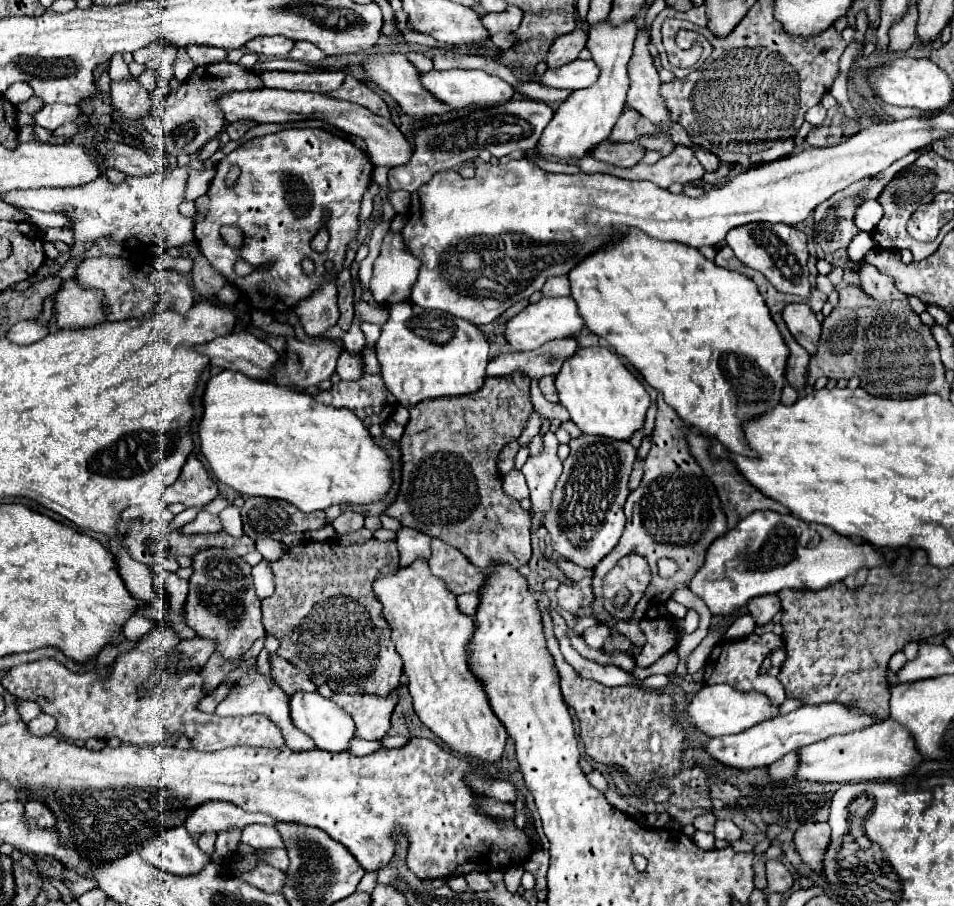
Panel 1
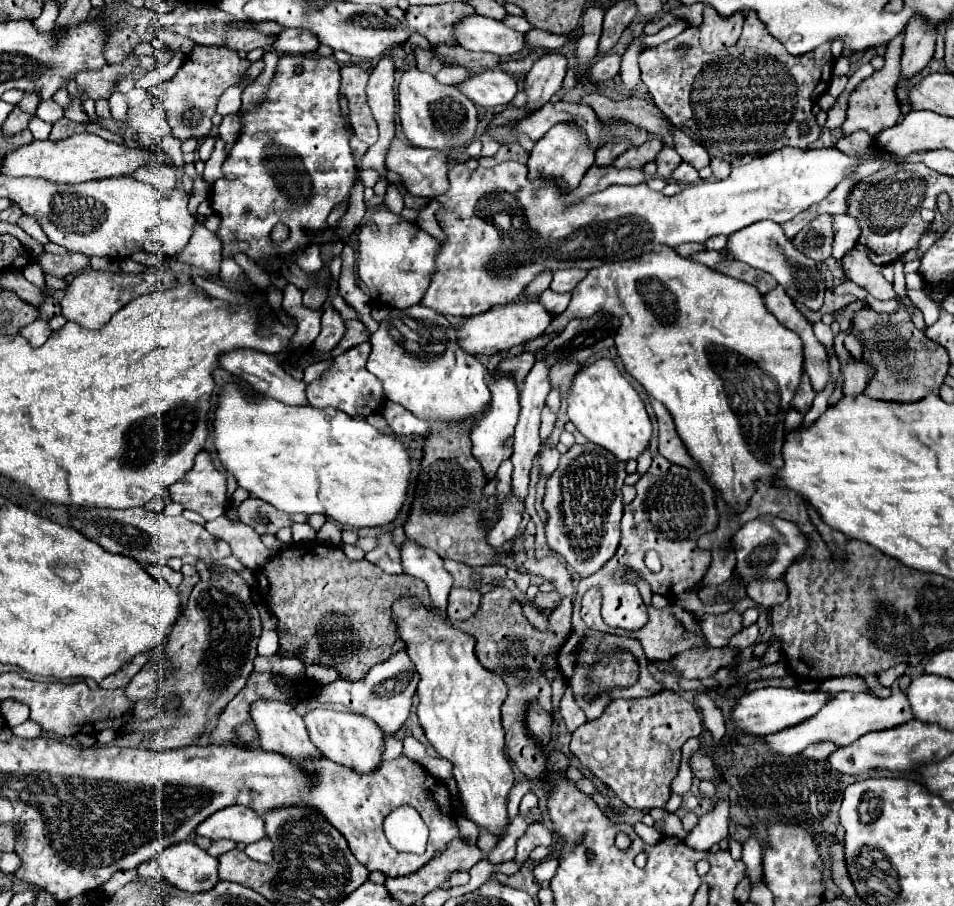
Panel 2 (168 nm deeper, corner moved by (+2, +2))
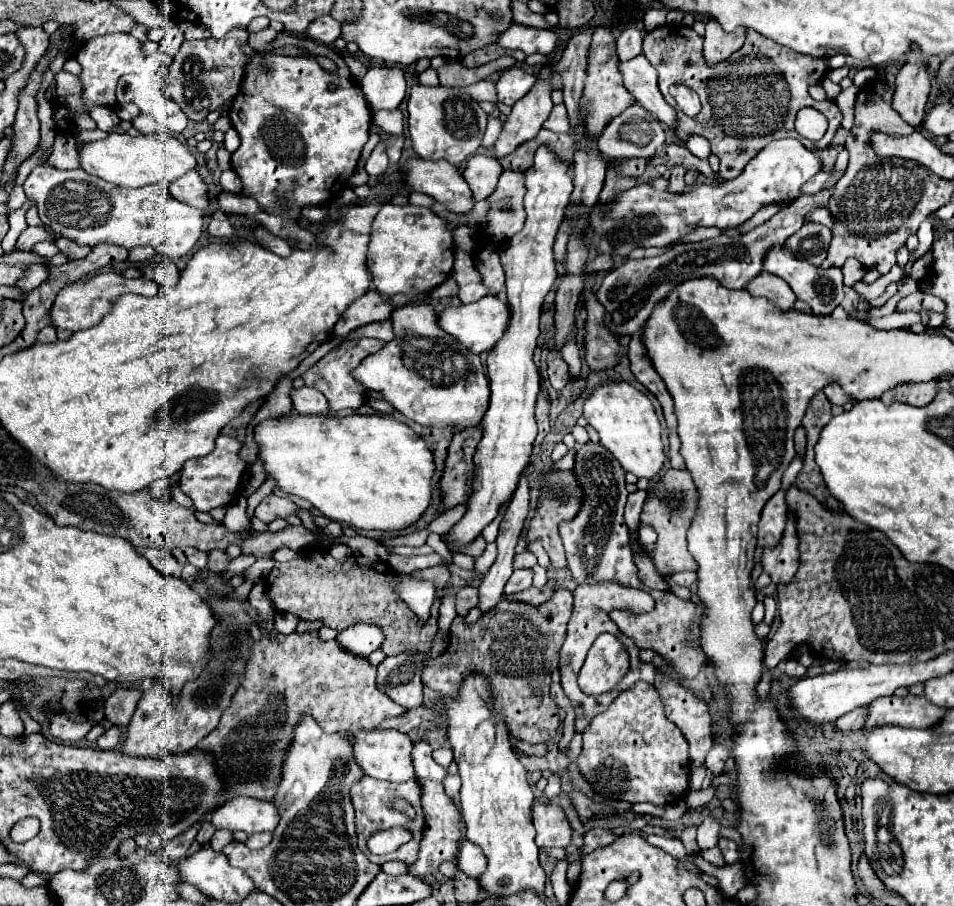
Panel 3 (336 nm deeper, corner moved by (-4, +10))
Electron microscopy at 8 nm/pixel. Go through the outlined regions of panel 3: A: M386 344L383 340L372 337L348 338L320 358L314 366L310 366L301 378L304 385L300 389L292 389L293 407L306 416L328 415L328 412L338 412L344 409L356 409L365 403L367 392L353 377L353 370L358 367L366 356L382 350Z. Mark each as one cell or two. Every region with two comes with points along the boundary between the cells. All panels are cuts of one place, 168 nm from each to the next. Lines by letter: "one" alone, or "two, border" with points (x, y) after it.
A: two, border (305, 386), (317, 389), (326, 398), (330, 410)

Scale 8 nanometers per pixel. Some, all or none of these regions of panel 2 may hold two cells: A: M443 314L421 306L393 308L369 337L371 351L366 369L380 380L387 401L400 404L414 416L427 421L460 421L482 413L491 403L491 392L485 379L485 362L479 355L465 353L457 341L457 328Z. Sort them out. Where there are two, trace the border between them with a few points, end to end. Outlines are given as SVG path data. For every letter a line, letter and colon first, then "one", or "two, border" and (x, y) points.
A: one

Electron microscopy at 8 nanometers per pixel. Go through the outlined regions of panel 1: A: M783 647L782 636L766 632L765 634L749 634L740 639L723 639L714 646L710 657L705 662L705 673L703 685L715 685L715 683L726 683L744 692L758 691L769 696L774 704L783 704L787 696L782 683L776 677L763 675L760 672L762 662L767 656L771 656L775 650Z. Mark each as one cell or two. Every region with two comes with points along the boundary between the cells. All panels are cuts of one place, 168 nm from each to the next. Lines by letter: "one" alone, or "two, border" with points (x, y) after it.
A: one

